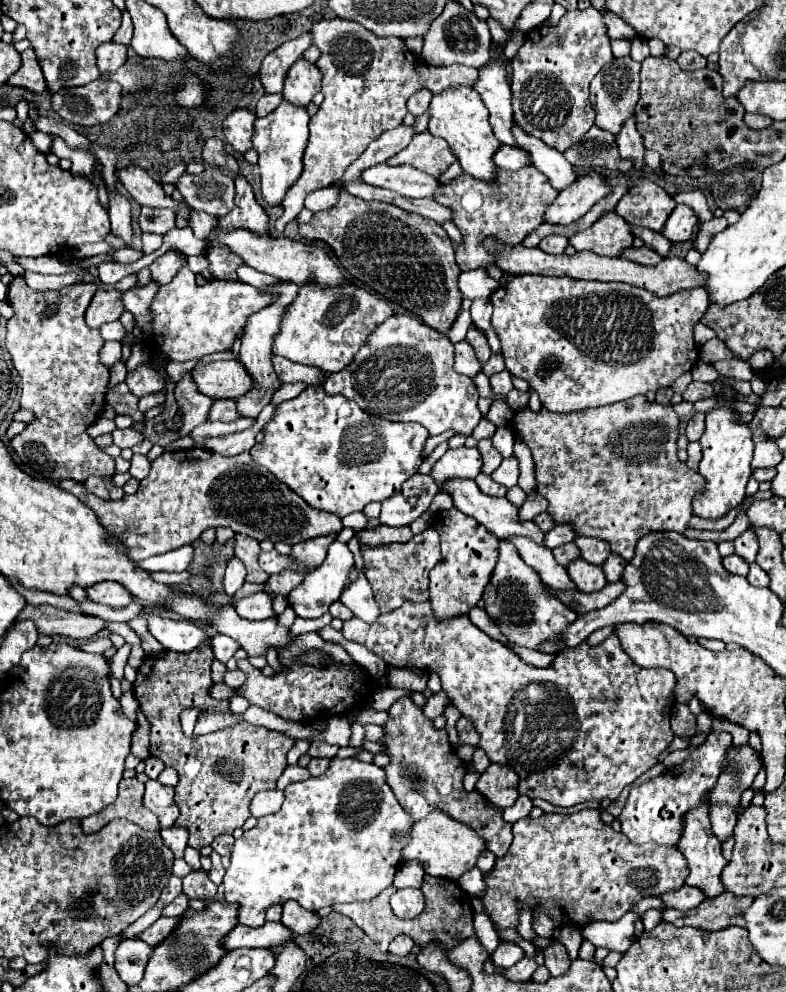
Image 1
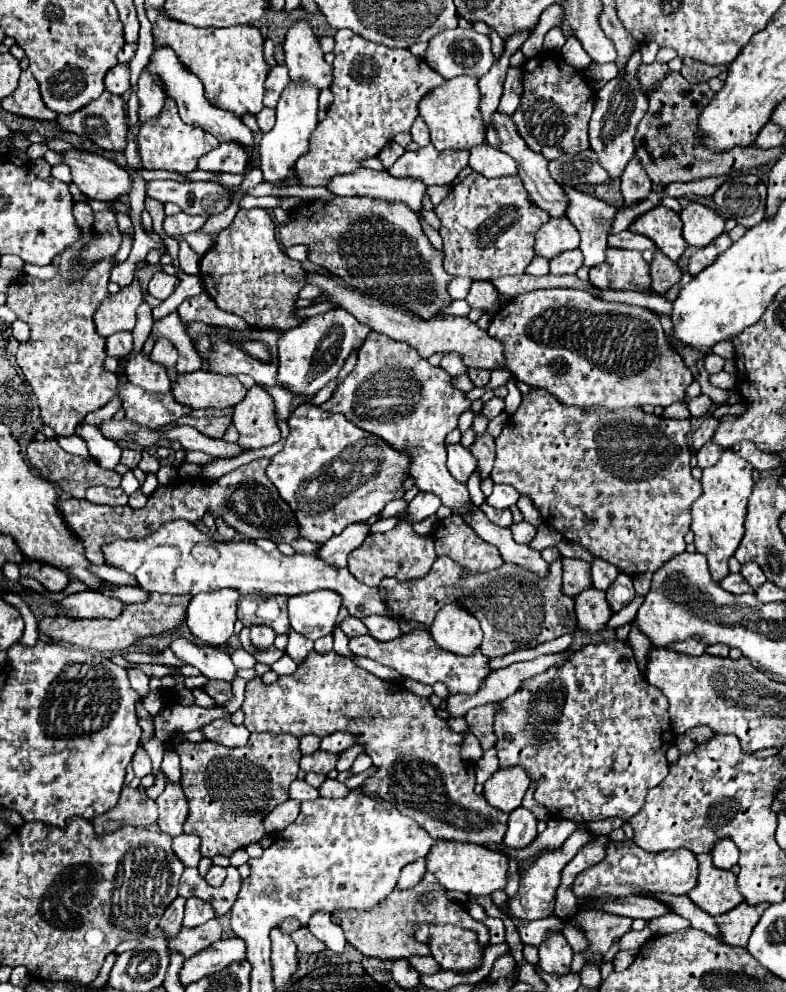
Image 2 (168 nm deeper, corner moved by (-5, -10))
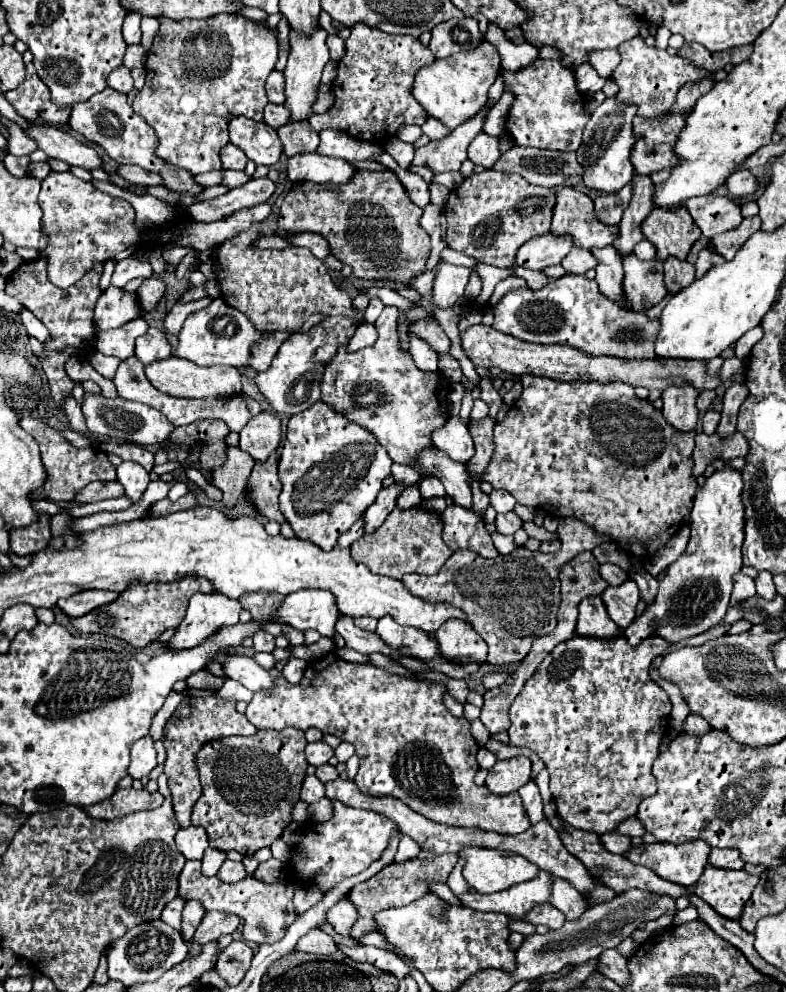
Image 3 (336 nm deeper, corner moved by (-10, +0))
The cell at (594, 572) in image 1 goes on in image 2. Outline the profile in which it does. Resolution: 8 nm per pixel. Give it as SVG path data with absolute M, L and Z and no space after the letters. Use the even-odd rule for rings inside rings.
M588 588L574 598L574 612L578 620L576 628L584 632L602 632L612 616L604 592L596 588Z

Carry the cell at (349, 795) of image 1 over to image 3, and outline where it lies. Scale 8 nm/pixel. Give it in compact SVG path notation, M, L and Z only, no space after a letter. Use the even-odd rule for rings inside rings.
M337 800L331 804L333 816L327 822L305 822L299 840L291 846L291 858L287 862L293 878L311 878L311 884L323 892L335 888L343 878L361 874L369 864L379 860L383 850L389 846L391 836L399 832L399 826L385 814L351 808Z

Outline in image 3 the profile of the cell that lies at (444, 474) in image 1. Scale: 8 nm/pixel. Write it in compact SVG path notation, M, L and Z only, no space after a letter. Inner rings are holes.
M459 416L449 418L447 426L443 426L443 430L435 430L433 442L439 450L443 450L455 462L467 464L475 454L473 438L469 434L467 422L463 422Z

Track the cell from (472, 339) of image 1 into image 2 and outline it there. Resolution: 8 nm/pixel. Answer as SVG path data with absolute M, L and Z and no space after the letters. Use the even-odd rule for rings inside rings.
M472 368L472 370L468 370L468 376L470 376L470 380L476 388L482 388L490 382L490 372L488 370L474 370Z

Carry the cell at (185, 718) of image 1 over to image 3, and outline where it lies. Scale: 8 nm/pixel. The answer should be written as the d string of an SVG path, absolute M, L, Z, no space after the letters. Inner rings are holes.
M335 652L327 654L325 658L317 660L317 664L309 664L301 682L299 684L289 684L285 680L285 676L279 676L275 678L275 686L271 690L259 690L255 692L253 700L249 702L247 706L247 712L245 716L249 718L249 722L255 726L255 728L269 728L269 730L283 730L287 726L293 726L293 728L299 728L299 730L307 730L311 726L319 728L323 734L335 734L339 736L341 740L345 742L351 742L361 758L361 766L359 766L359 772L355 776L355 784L359 786L359 790L363 794L371 794L371 796L393 796L393 798L399 798L401 802L405 802L411 810L423 814L427 820L433 820L433 822L439 822L439 824L445 824L445 826L461 826L461 828L479 828L479 830L491 830L491 832L499 832L499 834L519 834L523 830L529 828L529 822L527 822L527 814L523 814L523 804L521 804L521 798L519 794L511 794L511 796L493 796L491 798L491 792L485 788L485 786L477 786L473 782L477 770L479 770L479 764L477 764L477 750L479 750L479 744L473 740L471 736L471 728L469 728L469 720L467 718L455 718L443 704L441 700L441 694L445 692L445 686L437 684L437 682L429 682L429 680L407 680L403 676L397 676L397 674L389 674L385 672L383 668L377 668L377 666L371 666L371 664L353 664L353 662L347 662L343 658L339 658Z

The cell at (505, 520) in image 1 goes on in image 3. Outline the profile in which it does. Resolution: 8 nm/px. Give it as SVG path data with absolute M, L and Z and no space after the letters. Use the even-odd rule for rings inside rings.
M385 306L374 326L379 338L373 346L353 354L339 348L339 354L327 364L321 382L321 400L371 430L393 462L411 466L421 474L417 464L419 454L433 448L433 430L445 426L449 420L447 392L450 384L441 374L438 377L435 372L419 370L411 354L401 348L395 306Z

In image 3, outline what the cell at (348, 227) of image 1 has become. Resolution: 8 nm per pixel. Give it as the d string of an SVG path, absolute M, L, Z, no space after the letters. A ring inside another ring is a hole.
M363 170L347 186L293 184L279 210L279 226L291 232L321 234L327 238L331 254L351 266L357 278L409 286L411 266L425 266L431 250L429 234L419 226L421 214L423 210L411 202L395 172Z

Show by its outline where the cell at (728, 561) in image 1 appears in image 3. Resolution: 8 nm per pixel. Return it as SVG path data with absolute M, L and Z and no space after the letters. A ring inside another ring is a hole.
M737 572L737 574L733 576L731 602L737 604L737 602L741 602L743 598L749 598L749 596L753 596L753 594L755 594L755 582L753 582L753 578L745 576L743 572Z

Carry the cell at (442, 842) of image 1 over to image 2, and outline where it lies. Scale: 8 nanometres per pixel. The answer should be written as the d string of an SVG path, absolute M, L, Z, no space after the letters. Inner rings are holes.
M438 840L432 846L432 850L428 852L426 860L428 860L426 868L436 874L438 882L446 890L464 892L468 896L490 896L496 890L504 890L506 882L508 882L508 862L510 862L510 858L500 854L500 852L492 852L484 846L478 846L478 844Z

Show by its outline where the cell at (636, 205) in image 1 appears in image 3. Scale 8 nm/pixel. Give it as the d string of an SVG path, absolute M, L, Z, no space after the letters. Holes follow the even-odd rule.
M679 206L675 210L653 208L645 218L641 230L645 238L655 244L659 260L665 260L669 256L685 260L693 242L701 236L701 230L685 206Z

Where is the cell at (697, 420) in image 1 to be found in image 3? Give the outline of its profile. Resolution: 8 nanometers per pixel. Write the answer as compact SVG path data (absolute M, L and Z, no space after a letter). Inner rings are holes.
M707 410L705 416L703 416L703 432L705 432L705 434L715 434L715 428L717 428L717 424L719 424L719 418L721 418L719 412Z

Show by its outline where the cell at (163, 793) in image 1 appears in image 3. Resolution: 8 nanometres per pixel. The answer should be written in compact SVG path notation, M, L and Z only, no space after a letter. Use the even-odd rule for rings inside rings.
M193 698L193 712L187 720L179 722L167 722L165 726L165 750L167 750L167 760L165 760L165 774L169 778L169 790L173 798L173 810L175 818L181 828L191 826L191 812L195 802L201 796L201 784L199 784L199 774L195 768L195 754L199 752L199 746L203 746L209 740L223 738L223 736L253 736L257 728L247 720L245 714L239 714L235 710L233 700L221 700L221 698Z

